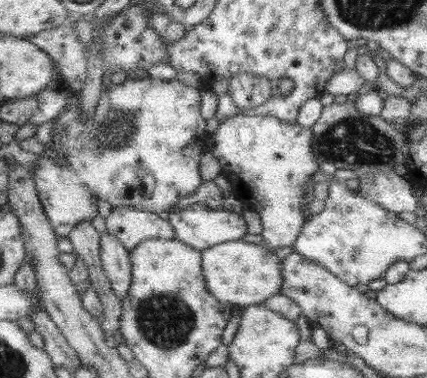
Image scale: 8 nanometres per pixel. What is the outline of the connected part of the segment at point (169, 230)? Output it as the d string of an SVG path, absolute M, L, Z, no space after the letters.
M118 207L113 209L106 221L106 230L120 237L130 252L146 239L178 239L177 229L170 219L145 209Z

